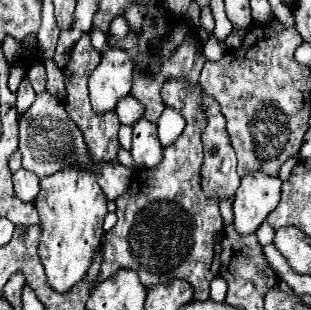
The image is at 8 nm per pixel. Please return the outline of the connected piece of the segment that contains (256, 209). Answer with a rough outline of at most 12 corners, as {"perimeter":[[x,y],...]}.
{"perimeter":[[279,177],[241,179],[233,197],[239,235],[259,229],[279,205]]}

